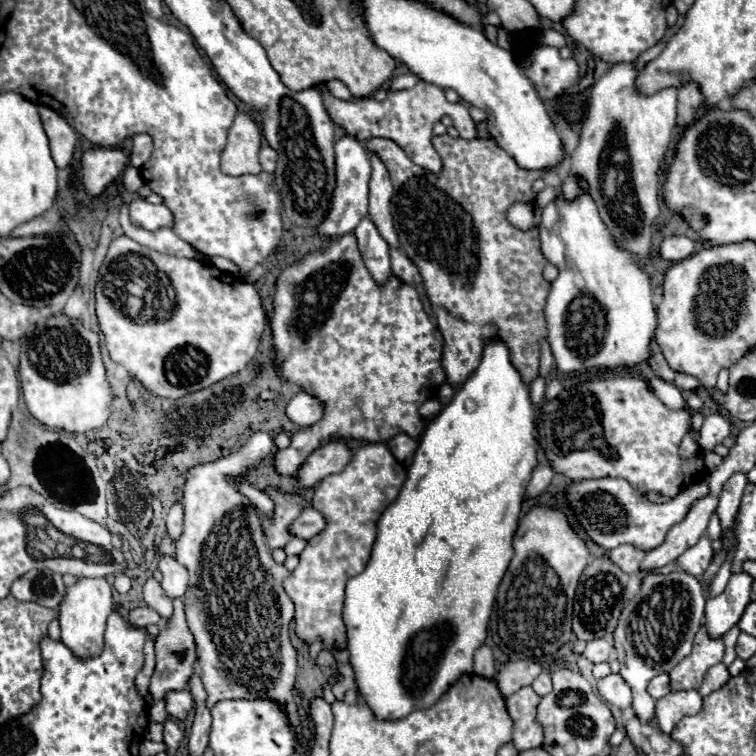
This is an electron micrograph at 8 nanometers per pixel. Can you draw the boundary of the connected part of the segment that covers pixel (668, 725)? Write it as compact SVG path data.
M694 689L668 693L668 695L664 695L664 699L656 701L658 725L666 735L670 735L682 717L700 713L700 707L702 707L702 695Z

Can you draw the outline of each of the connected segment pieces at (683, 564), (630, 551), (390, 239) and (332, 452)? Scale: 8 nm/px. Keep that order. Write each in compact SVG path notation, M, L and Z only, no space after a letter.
M700 537L700 541L696 545L692 545L690 549L686 549L678 559L676 563L680 565L680 569L688 571L690 575L694 577L702 577L704 571L708 569L710 561L712 561L712 545L710 545L710 539L708 537Z
M624 545L624 547L616 547L614 551L610 551L610 559L620 565L626 573L636 573L642 559L644 559L644 551L640 551L638 547L632 545Z
M372 155L372 179L370 179L370 207L368 217L376 223L382 239L390 247L398 247L398 235L394 231L392 215L390 215L390 199L392 199L392 183L386 167L378 157Z
M334 439L316 449L308 457L308 461L298 471L298 479L302 487L312 487L330 473L340 473L350 461L352 461L352 449L348 447L348 441Z

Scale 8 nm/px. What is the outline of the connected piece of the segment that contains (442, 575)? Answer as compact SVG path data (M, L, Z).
M502 341L488 343L484 347L478 369L470 375L470 379L462 387L456 389L452 401L442 407L438 417L430 421L420 441L420 447L414 455L414 461L408 469L408 477L406 477L406 483L400 495L396 497L394 503L386 507L386 511L378 519L378 535L376 535L376 541L370 553L370 561L360 575L352 577L346 583L346 599L344 599L344 609L342 609L342 619L346 625L348 655L350 655L350 665L354 669L358 693L368 703L368 707L372 707L372 713L376 715L376 719L404 719L404 715L408 715L412 707L432 707L432 703L436 703L436 699L440 699L440 695L444 695L444 691L448 691L448 687L456 683L460 675L472 673L474 651L482 647L486 641L486 629L488 629L488 619L490 619L490 613L496 601L496 591L514 555L512 537L518 527L518 517L520 517L526 485L530 481L530 473L536 467L534 417L536 413L528 397L528 387L522 383L518 371L512 367L510 357L508 357L508 347Z

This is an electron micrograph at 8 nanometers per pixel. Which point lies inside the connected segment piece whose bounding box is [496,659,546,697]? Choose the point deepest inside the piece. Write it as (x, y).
(516, 674)

